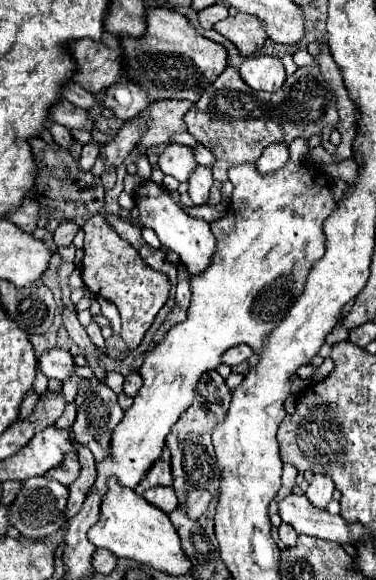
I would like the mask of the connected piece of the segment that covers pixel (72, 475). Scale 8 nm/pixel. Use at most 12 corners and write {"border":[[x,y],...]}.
{"border":[[75,453],[63,465],[51,469],[47,477],[69,487],[79,477]]}

